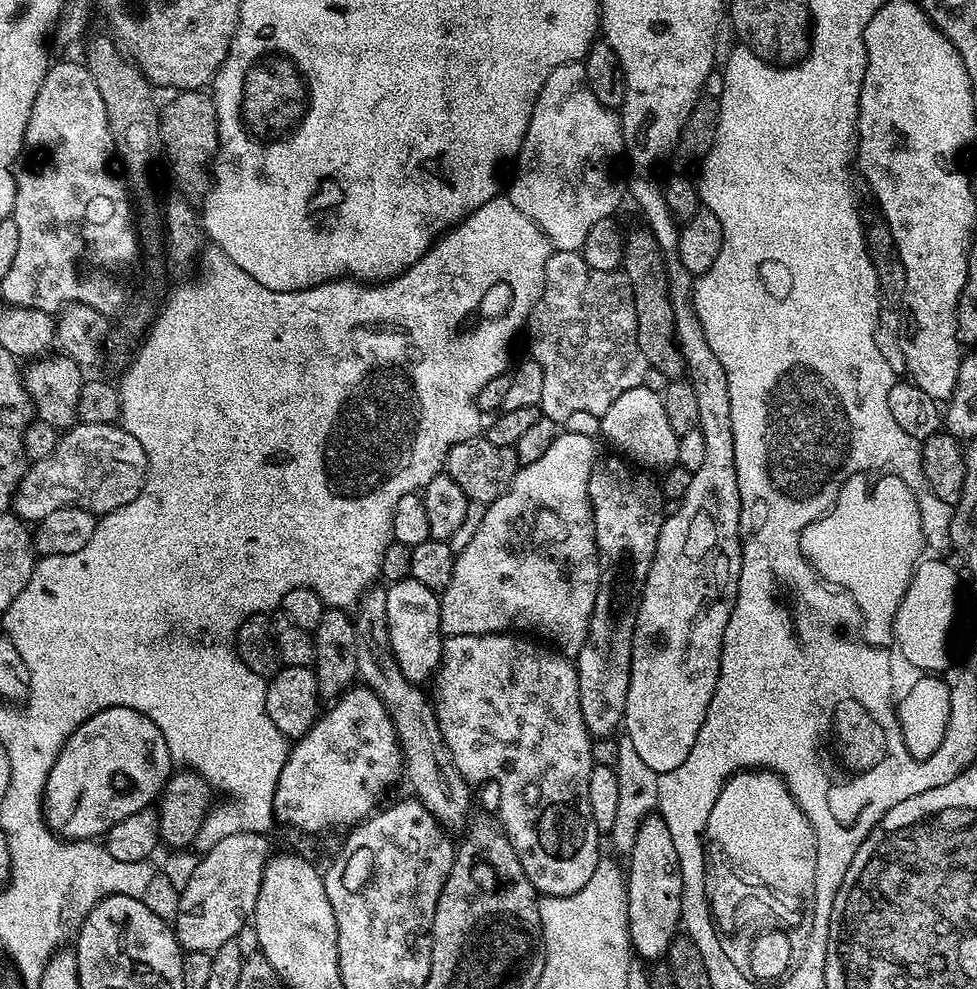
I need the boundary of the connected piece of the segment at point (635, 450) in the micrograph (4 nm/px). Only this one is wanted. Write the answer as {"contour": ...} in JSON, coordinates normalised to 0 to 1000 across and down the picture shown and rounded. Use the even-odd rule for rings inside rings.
{"contour":[[[658,390],[641,394],[637,402],[628,405],[628,411],[614,422],[614,438],[627,449],[636,462],[642,463],[648,470],[659,475],[683,475],[692,470],[696,442],[686,435],[686,426],[682,424],[682,415],[678,415],[678,402],[675,396]]]}

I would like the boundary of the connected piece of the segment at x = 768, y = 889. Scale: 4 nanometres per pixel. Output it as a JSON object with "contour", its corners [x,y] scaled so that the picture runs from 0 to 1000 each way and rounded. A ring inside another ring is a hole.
{"contour":[[[763,779],[752,781],[750,785],[739,795],[731,815],[727,819],[727,827],[723,831],[723,839],[720,843],[723,854],[723,882],[731,882],[731,888],[749,888],[757,890],[766,898],[774,898],[780,904],[782,912],[790,912],[790,924],[831,924],[831,913],[833,912],[833,876],[835,875],[835,844],[825,827],[825,823],[817,815],[817,811],[809,803],[802,789],[793,781],[785,779]],[[735,882],[753,882],[755,886],[733,886]]]}

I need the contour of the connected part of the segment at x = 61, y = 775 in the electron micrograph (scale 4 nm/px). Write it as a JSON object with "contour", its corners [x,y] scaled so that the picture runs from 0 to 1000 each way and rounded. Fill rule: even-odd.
{"contour":[[[105,716],[100,722],[96,722],[88,730],[84,730],[84,734],[80,734],[80,738],[76,738],[76,742],[72,742],[72,746],[68,746],[68,754],[63,754],[63,758],[51,779],[51,787],[47,787],[45,831],[54,843],[71,851],[105,846],[106,842],[114,839],[118,833],[125,831],[125,827],[133,827],[133,823],[141,823],[141,819],[153,816],[168,800],[168,795],[172,792],[172,786],[177,784],[177,781],[178,769],[174,758],[170,754],[170,746],[166,746],[166,738],[162,738],[162,734],[158,734],[158,730],[154,730],[154,726],[141,722],[141,718],[136,716]]]}

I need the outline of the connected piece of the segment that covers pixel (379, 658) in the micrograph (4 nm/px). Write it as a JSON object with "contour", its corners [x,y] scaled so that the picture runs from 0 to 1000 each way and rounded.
{"contour":[[[384,590],[368,603],[361,622],[363,633],[363,661],[366,668],[366,686],[381,697],[385,705],[395,713],[401,724],[405,744],[416,774],[416,789],[422,792],[425,808],[444,823],[444,827],[456,839],[474,838],[480,832],[479,820],[483,817],[483,801],[477,786],[465,775],[465,766],[455,754],[451,736],[447,732],[446,719],[439,705],[429,693],[420,691],[411,681],[402,654],[399,653],[398,629],[395,626],[396,596]]]}

